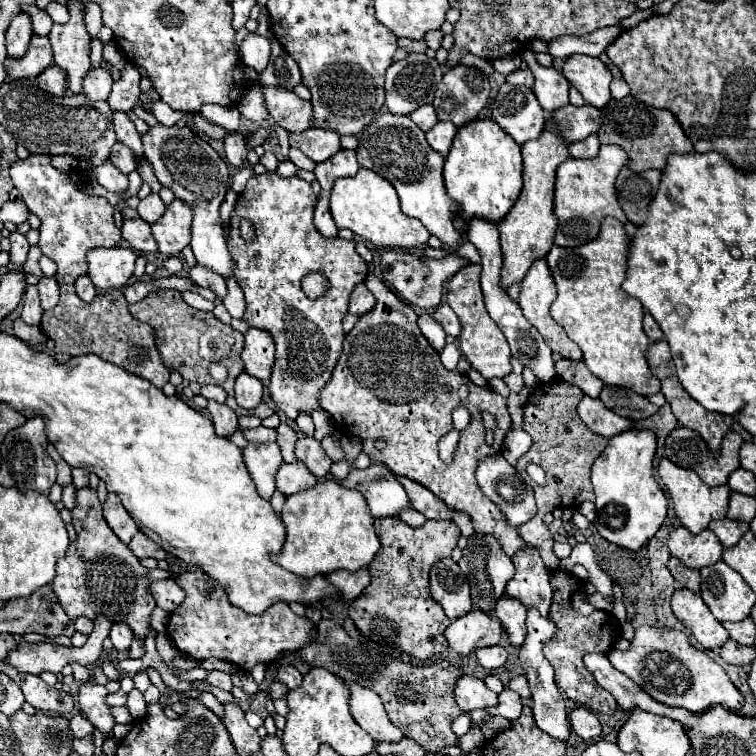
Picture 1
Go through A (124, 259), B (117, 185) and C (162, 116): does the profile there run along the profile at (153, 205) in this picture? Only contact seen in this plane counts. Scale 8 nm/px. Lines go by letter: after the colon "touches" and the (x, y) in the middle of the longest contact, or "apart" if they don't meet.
A: apart
B: apart
C: apart

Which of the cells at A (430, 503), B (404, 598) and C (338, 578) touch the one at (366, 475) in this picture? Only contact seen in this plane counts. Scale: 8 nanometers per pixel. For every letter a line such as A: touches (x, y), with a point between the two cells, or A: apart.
A: touches (404, 489)
B: touches (385, 517)
C: apart

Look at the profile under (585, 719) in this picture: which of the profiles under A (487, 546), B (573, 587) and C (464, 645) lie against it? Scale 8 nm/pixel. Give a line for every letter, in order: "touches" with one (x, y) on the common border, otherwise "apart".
A: apart
B: touches (585, 707)
C: apart

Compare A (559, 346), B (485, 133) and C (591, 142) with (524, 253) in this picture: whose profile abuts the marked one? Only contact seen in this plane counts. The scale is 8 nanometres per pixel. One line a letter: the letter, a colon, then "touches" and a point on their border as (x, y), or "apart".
A: touches (530, 267)
B: touches (520, 189)
C: touches (568, 151)

